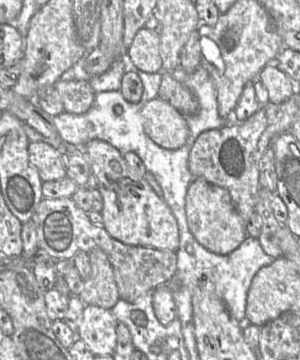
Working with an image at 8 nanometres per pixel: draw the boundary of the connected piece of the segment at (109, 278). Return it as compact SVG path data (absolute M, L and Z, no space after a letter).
M97 248L88 255L91 275L83 280L82 289L77 297L85 305L95 305L110 310L120 299L113 268L103 250Z

